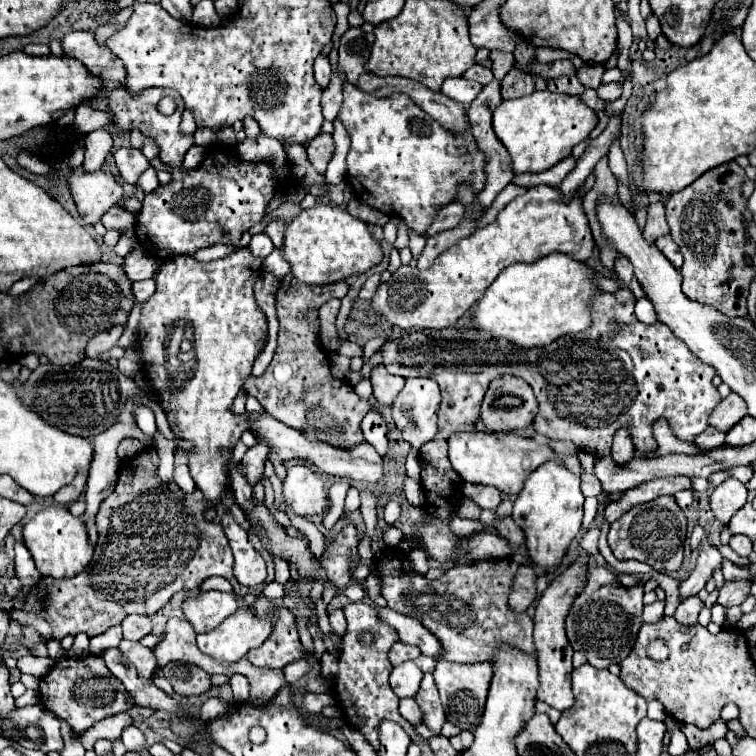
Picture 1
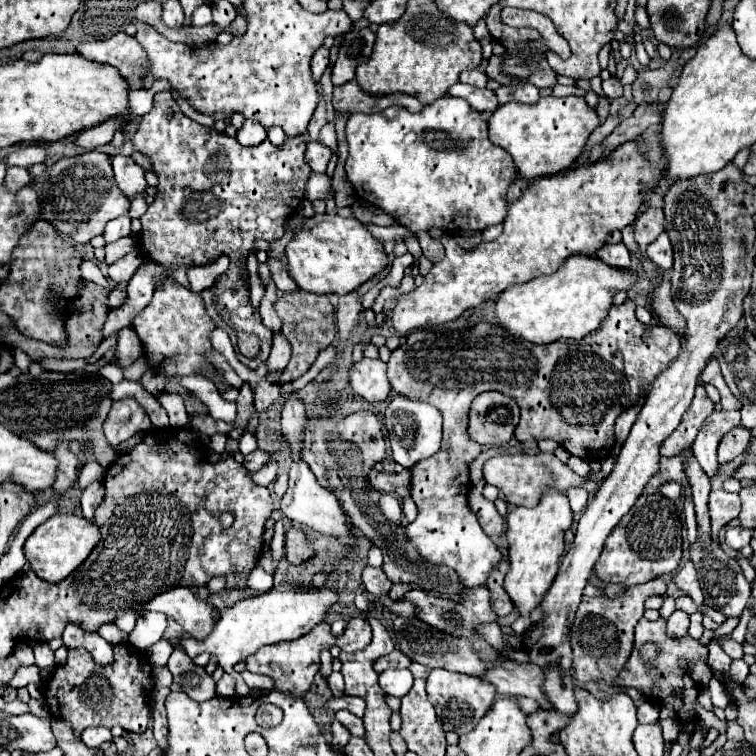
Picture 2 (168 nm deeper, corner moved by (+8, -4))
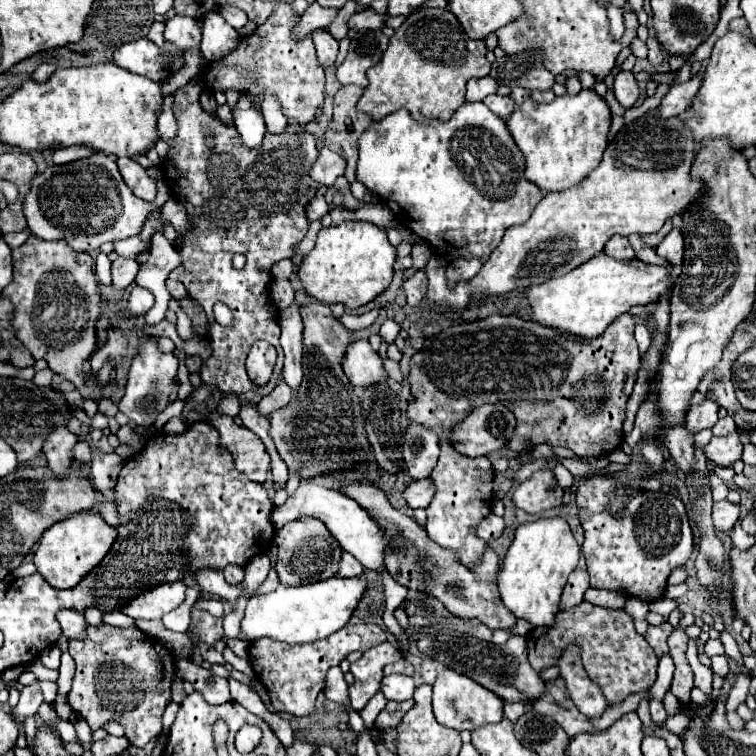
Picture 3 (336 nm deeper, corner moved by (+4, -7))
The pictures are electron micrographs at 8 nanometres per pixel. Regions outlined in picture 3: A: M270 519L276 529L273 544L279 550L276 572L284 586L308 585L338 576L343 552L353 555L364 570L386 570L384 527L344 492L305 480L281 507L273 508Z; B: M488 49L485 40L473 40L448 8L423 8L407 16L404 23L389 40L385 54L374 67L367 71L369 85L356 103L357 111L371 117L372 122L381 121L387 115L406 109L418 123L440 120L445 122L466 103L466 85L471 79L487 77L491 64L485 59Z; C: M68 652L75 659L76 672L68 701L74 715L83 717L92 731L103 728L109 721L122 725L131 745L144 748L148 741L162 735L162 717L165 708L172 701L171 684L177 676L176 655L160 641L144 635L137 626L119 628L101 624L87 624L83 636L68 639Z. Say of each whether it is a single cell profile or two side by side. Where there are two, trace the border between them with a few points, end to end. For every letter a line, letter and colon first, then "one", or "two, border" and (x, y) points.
A: two, border (276, 529), (295, 518), (314, 516), (325, 524), (343, 551)
B: one
C: one

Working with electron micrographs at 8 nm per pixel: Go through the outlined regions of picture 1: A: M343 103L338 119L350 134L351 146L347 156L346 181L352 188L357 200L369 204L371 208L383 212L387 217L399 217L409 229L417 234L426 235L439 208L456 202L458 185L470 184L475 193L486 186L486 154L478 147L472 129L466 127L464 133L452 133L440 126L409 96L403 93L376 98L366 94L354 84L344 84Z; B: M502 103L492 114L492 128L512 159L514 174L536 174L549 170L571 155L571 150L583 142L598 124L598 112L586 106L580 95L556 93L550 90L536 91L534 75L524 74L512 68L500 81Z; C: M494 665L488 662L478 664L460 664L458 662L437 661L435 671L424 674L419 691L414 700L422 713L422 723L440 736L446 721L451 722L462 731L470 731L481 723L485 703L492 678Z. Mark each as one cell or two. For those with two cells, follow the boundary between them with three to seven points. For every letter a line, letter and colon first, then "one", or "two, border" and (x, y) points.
A: one
B: two, border (536, 91), (520, 97), (502, 100)
C: two, border (432, 673), (439, 697), (446, 720)

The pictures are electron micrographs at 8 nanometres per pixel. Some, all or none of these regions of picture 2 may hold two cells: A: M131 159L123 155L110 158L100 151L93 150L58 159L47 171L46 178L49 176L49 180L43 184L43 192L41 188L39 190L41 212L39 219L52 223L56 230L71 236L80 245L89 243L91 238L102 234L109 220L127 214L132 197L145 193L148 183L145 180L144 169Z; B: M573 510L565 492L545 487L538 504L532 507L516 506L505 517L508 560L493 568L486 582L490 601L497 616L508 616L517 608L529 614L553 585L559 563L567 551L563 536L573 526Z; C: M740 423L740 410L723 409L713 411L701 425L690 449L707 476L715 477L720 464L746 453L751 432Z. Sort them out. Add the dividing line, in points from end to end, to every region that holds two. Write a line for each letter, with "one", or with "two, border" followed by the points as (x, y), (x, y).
A: two, border (111, 158), (114, 182), (130, 198)
B: two, border (508, 560), (509, 567), (503, 580), (503, 586), (516, 607)
C: two, border (740, 425), (733, 427), (718, 443), (717, 460), (720, 463)

